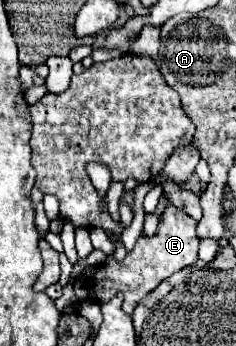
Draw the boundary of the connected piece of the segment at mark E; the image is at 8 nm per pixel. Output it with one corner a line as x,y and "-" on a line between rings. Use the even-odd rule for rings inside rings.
166,206
162,220
158,224
158,230
154,236
142,234
136,240
136,246
126,254
124,260
114,260
112,256
106,256
106,260
96,268
92,280
84,280
88,298
92,302
104,304
110,298
116,296
116,292
124,294
124,312
132,314
138,300
142,300
146,294
150,294
164,278
172,276
174,272
182,270
184,266
190,266
198,260
198,234
196,234
196,220
192,220
188,214
174,206

